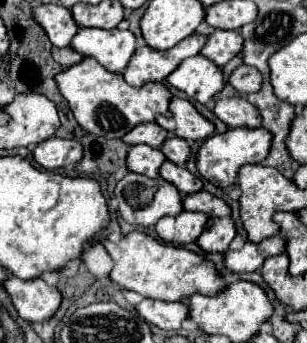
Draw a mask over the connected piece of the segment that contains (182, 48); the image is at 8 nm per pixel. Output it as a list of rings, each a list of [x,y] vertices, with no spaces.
[[[193,33],[191,37],[185,37],[181,43],[177,43],[173,49],[167,49],[167,51],[155,51],[147,45],[141,45],[131,57],[127,71],[123,71],[123,79],[133,87],[165,81],[167,75],[183,59],[197,55],[203,45],[205,45],[205,35],[201,33]]]

